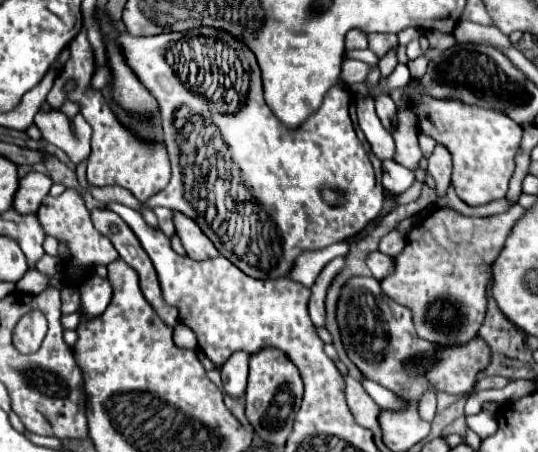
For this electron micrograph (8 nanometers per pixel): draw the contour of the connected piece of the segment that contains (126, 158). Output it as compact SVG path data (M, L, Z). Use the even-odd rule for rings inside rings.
M85 29L69 43L69 49L71 49L71 57L65 63L65 67L61 69L61 73L57 75L55 85L53 85L53 89L47 95L47 103L53 109L59 109L67 99L81 103L80 113L87 119L87 123L93 129L91 157L89 157L89 165L87 165L87 181L89 181L89 185L91 187L119 185L119 187L125 187L127 191L131 191L135 195L135 199L139 199L143 203L149 197L153 197L155 193L159 193L169 183L171 171L169 171L167 151L165 151L165 147L147 145L147 143L139 141L135 135L131 135L115 119L115 115L111 113L107 101L101 97L101 93L93 91L89 87L89 81L93 77L93 51L91 51L91 45L87 41ZM69 81L75 83L73 91L65 91L65 85Z

